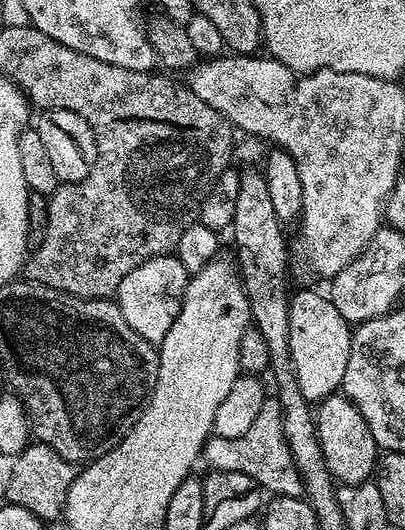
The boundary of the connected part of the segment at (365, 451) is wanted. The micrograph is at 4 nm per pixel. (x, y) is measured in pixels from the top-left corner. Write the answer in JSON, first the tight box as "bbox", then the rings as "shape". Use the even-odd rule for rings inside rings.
{"bbox":[315,395,379,485],"shape":[[[344,395],[327,397],[316,406],[315,420],[319,447],[334,482],[341,485],[361,485],[370,480],[377,468],[379,450],[375,435],[371,435],[371,427],[367,427],[367,419],[359,415],[355,403],[351,403]]]}

